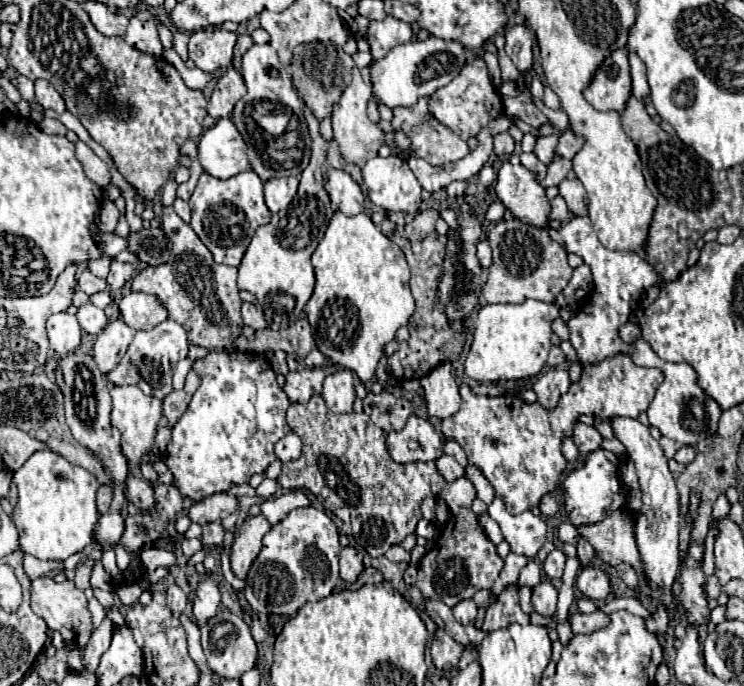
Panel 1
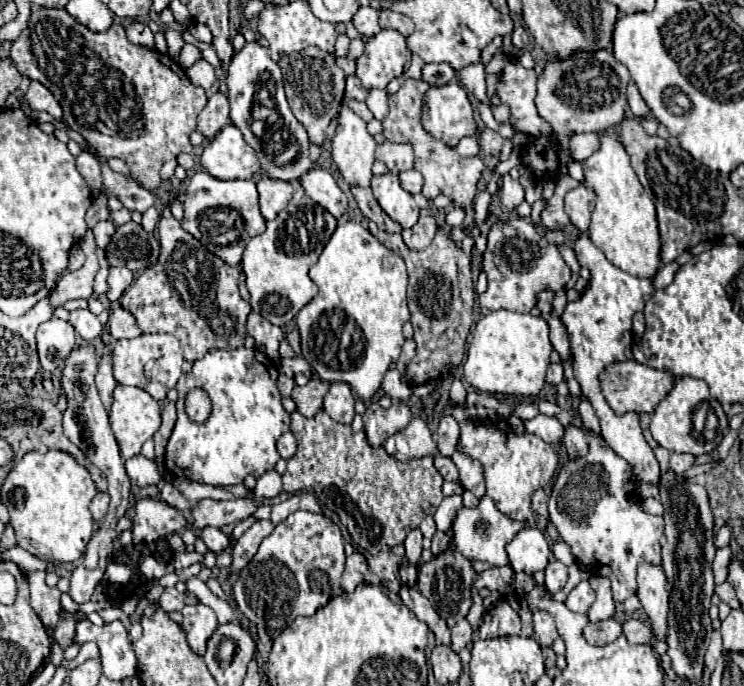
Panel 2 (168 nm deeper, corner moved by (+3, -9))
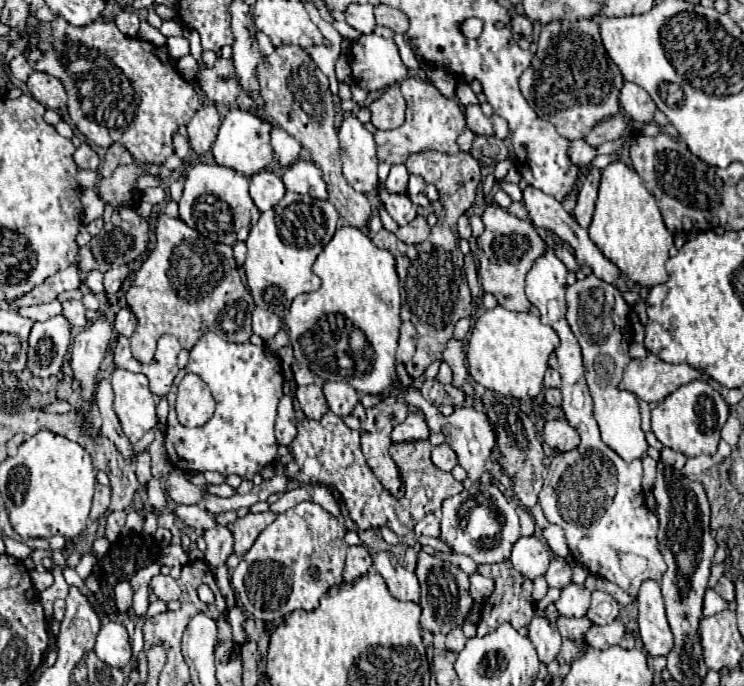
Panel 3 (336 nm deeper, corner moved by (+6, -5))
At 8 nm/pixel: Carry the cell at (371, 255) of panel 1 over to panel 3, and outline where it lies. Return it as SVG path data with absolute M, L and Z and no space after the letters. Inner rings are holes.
M342 226L318 254L312 270L316 276L320 276L322 286L316 292L296 296L288 316L284 318L294 348L294 358L302 366L306 364L318 378L348 382L360 394L382 394L394 381L411 386L413 378L408 375L404 365L394 358L400 330L400 284L396 274L396 258L388 250L374 246L374 242L362 230Z

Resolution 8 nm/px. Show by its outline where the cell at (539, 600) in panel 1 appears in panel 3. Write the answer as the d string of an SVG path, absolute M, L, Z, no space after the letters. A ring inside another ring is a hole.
M542 616L532 618L532 622L528 624L528 638L532 640L532 644L538 650L538 656L544 664L548 664L550 660L554 660L558 656L562 638L560 638L558 628L552 622L548 622L546 618L542 618Z

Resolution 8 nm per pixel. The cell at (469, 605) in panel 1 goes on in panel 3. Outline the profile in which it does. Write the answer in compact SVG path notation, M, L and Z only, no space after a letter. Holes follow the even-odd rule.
M452 628L450 634L446 636L446 648L452 652L460 652L464 648L464 642L466 642L466 636L462 628Z

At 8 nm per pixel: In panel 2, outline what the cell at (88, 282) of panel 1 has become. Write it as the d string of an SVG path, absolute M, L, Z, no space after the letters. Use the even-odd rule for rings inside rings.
M87 232L81 240L81 248L87 256L85 264L75 270L75 272L69 272L65 274L57 286L49 292L49 302L51 306L63 306L67 300L73 300L73 298L91 298L93 296L93 278L99 270L99 262L97 262L97 256L95 256L95 240L93 240L93 232Z

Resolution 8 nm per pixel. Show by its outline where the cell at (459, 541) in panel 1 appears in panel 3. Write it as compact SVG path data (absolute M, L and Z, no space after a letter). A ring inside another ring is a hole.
M422 550L418 554L416 576L418 576L420 588L422 588L422 600L420 600L422 628L430 630L430 632L438 630L442 634L448 634L454 626L462 626L464 618L468 616L468 612L472 608L472 596L468 594L468 588L470 588L468 574L464 574L456 564L452 564L448 560L438 560Z

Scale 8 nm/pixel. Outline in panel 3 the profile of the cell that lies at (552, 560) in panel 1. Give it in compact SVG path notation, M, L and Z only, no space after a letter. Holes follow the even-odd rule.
M554 556L550 560L550 568L546 572L546 582L550 588L564 588L570 584L570 576L572 576L572 570L568 566L568 562L560 556Z

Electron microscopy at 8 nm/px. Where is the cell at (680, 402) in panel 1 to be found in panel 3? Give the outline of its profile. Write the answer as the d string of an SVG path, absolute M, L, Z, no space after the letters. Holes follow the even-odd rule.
M694 380L668 394L652 410L652 432L668 448L686 456L714 454L720 442L720 428L728 418L728 404L706 380Z

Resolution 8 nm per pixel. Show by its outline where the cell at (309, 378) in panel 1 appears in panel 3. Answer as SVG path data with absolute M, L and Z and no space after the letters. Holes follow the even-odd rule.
M318 382L308 384L308 386L298 386L296 388L296 400L300 402L302 412L312 420L320 420L328 412L326 398L324 398L322 386Z

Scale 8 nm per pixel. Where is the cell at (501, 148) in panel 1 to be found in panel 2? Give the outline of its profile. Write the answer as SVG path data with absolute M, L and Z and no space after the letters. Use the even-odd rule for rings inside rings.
M483 126L479 130L479 144L481 144L481 150L485 154L491 154L491 156L497 156L499 150L501 150L501 144L503 144L503 138L499 136L499 132Z

